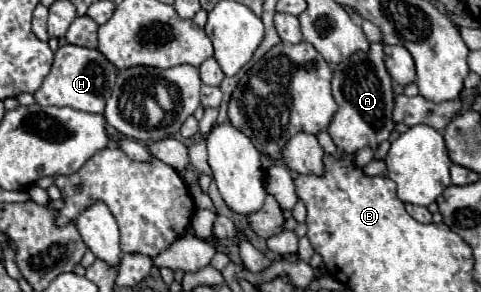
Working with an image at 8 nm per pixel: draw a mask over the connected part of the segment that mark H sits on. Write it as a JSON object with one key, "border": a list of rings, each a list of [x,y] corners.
{"border":[[[61,45],[55,51],[55,61],[51,65],[49,75],[43,85],[33,93],[39,105],[55,105],[55,107],[71,107],[85,113],[103,113],[107,97],[115,85],[117,69],[99,53],[97,49],[79,47],[79,45]]]}

